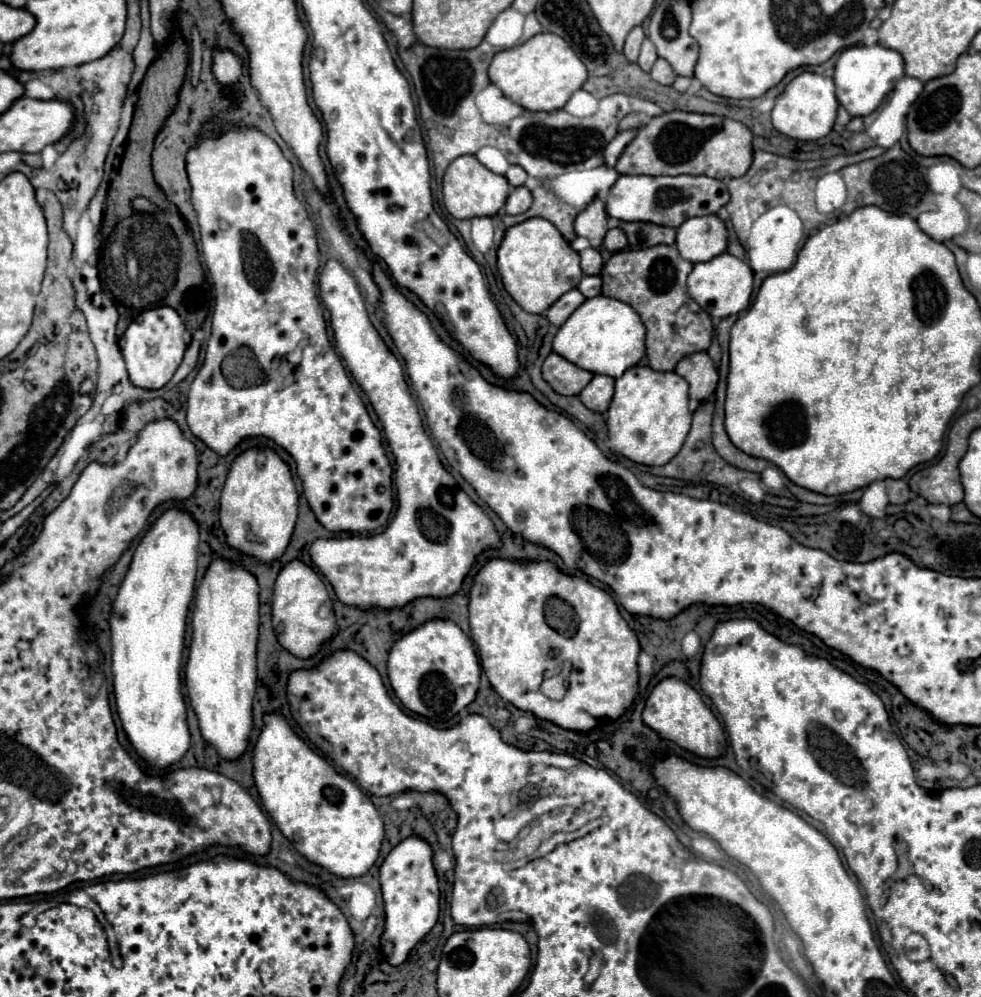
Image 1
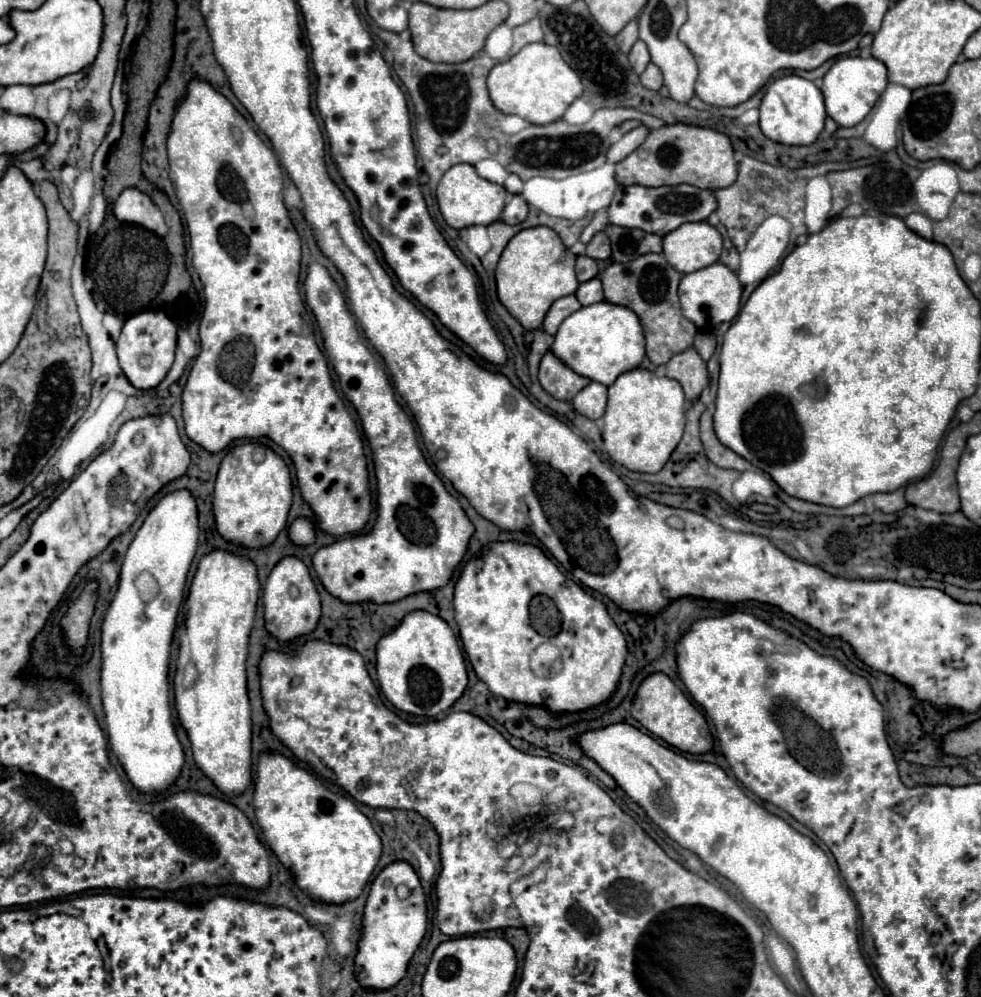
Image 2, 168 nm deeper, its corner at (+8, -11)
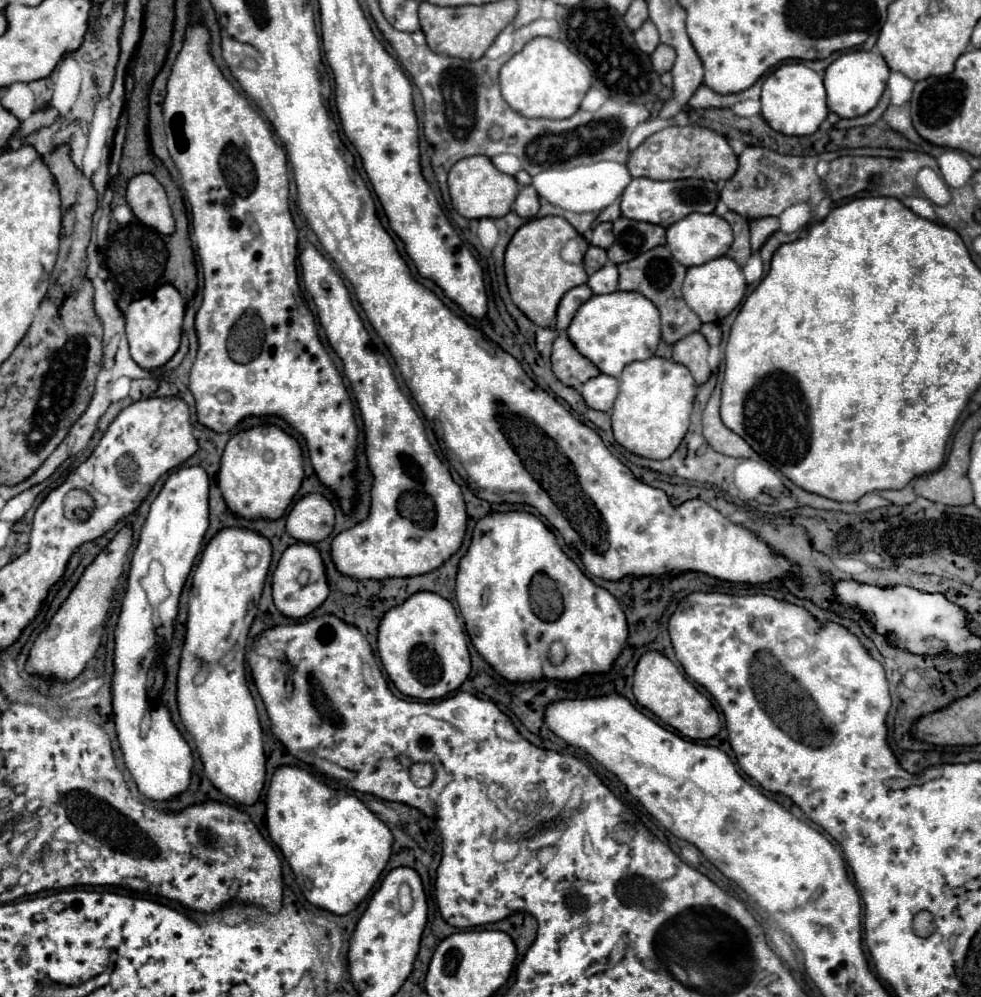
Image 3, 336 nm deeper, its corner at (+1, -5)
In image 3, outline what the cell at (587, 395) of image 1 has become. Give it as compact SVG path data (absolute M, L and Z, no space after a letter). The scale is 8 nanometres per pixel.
M599 374L581 386L581 396L589 408L609 412L617 398L617 380L607 374Z

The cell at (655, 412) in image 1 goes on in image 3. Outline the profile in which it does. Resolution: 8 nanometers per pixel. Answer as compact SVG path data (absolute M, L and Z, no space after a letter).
M653 356L627 364L619 376L619 396L611 414L617 444L649 460L669 458L687 434L695 392L697 384L691 372L673 360Z

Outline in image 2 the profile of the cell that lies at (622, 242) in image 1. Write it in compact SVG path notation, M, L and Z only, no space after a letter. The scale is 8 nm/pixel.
M598 232L588 244L586 244L586 256L594 260L606 260L610 258L610 240L604 232Z

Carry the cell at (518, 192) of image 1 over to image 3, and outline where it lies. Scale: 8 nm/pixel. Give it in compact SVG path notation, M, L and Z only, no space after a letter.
M521 186L513 204L513 212L521 218L533 218L539 212L539 196L535 194L533 186Z

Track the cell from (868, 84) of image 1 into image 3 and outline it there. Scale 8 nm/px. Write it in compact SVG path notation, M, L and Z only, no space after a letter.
M853 50L841 54L835 62L825 70L825 90L827 90L827 106L831 112L841 118L857 118L873 110L887 86L889 66L879 52L871 50Z

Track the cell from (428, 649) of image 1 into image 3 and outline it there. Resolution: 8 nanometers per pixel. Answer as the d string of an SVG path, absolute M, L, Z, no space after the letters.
M417 592L379 624L379 658L395 688L417 700L441 700L457 692L471 672L467 638L449 600L433 592Z

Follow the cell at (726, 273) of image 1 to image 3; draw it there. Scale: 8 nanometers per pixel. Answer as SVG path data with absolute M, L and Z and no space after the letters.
M729 256L715 258L701 266L691 266L687 270L685 282L683 282L683 298L695 310L695 314L701 318L701 322L717 322L725 316L729 316L743 300L745 296L745 276L741 266L731 260Z

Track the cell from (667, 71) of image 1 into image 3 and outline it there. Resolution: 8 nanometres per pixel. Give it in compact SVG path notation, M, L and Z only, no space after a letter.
M659 44L657 50L655 50L655 54L651 54L651 64L653 64L653 68L655 68L657 74L669 72L671 66L673 66L673 62L675 62L675 50L669 48L669 46Z

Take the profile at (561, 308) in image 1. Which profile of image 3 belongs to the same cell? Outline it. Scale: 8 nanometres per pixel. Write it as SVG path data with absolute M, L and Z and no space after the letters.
M577 286L573 290L569 290L561 302L559 302L559 308L557 308L557 318L555 318L555 328L557 330L565 330L569 326L569 322L573 320L577 308L587 302L591 298L591 288L589 286Z

